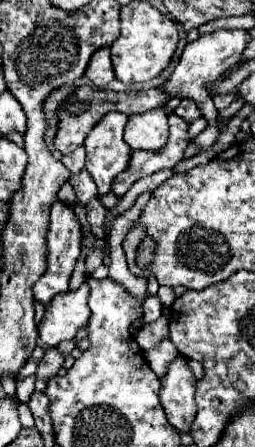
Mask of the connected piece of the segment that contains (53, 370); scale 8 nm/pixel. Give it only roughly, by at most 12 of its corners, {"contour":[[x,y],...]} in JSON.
{"contour":[[49,348],[35,376],[51,380],[61,370],[63,358],[55,348]]}

